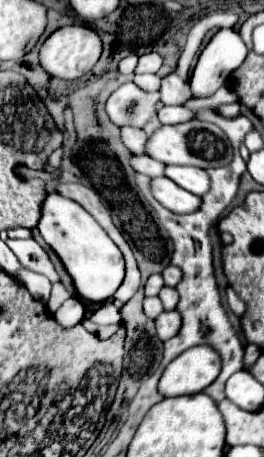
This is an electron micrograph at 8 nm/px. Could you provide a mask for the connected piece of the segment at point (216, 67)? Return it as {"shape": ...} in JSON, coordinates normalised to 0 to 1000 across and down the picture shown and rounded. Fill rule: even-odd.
{"shape":[[[826,66],[750,123],[720,171],[735,214],[803,210],[932,127],[939,105],[894,66]]]}

